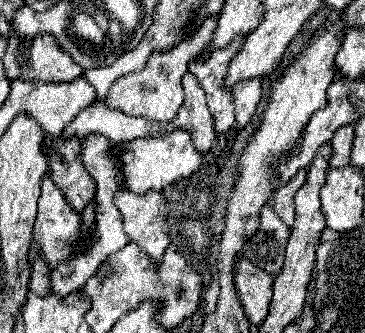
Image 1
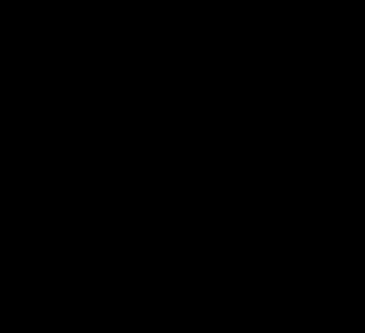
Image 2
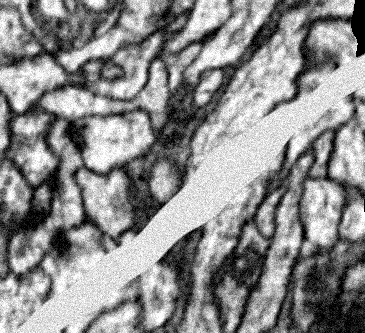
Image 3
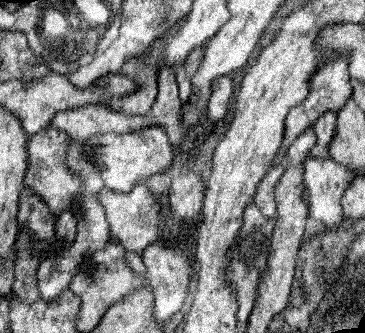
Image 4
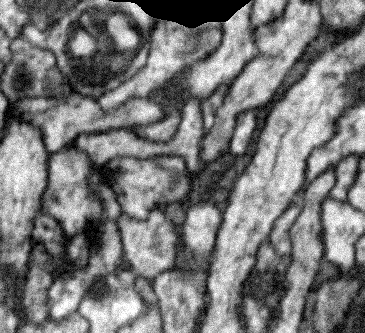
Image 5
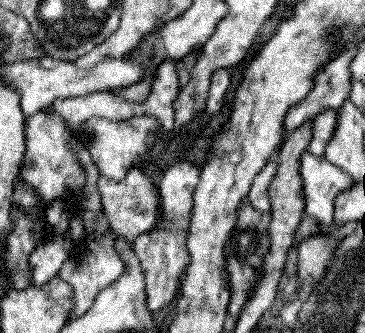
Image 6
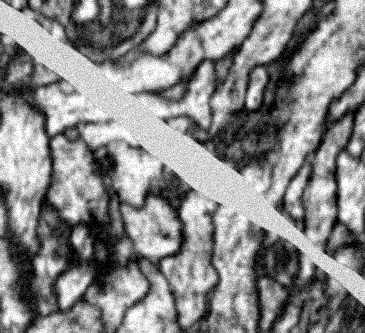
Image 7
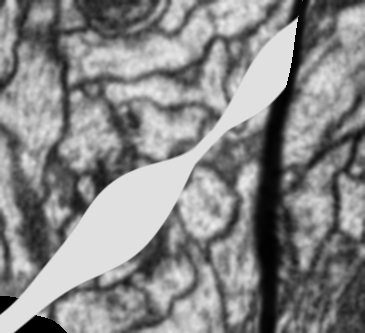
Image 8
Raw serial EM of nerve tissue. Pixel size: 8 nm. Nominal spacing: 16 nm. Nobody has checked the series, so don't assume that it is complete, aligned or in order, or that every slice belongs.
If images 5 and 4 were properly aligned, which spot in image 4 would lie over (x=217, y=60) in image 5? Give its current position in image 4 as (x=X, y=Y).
(x=189, y=27)

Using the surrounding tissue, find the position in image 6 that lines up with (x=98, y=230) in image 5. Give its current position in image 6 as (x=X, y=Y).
(x=76, y=193)

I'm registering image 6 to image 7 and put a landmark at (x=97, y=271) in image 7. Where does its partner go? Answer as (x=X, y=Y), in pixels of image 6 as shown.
(x=73, y=248)

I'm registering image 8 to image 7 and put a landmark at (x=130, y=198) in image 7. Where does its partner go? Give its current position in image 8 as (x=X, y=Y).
(x=150, y=153)

